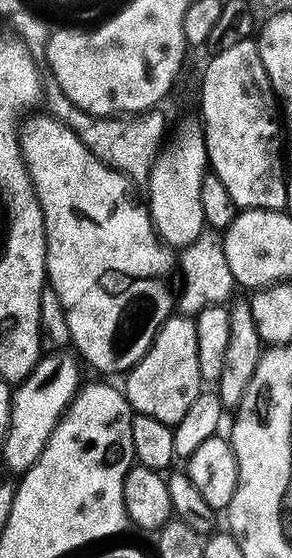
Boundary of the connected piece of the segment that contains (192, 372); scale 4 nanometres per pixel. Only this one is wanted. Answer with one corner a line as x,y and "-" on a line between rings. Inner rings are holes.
173,315
165,319
149,351
125,374
125,392
132,410
153,419
174,423
189,411
197,395
204,392
201,363
197,363
197,327
190,316

